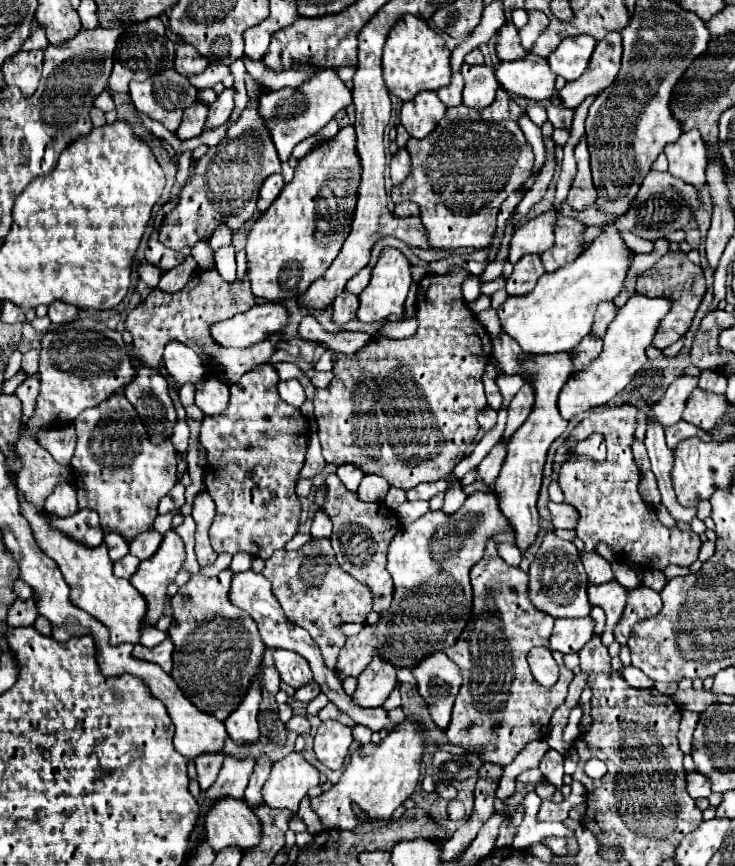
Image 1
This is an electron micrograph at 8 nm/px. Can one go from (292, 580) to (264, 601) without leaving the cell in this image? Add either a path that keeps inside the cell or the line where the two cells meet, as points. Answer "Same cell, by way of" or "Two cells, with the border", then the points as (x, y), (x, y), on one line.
Two cells, with the border (262, 573), (263, 577), (266, 577), (271, 582), (272, 592), (282, 607), (286, 618), (292, 624), (307, 630), (315, 645), (319, 646), (322, 658)

